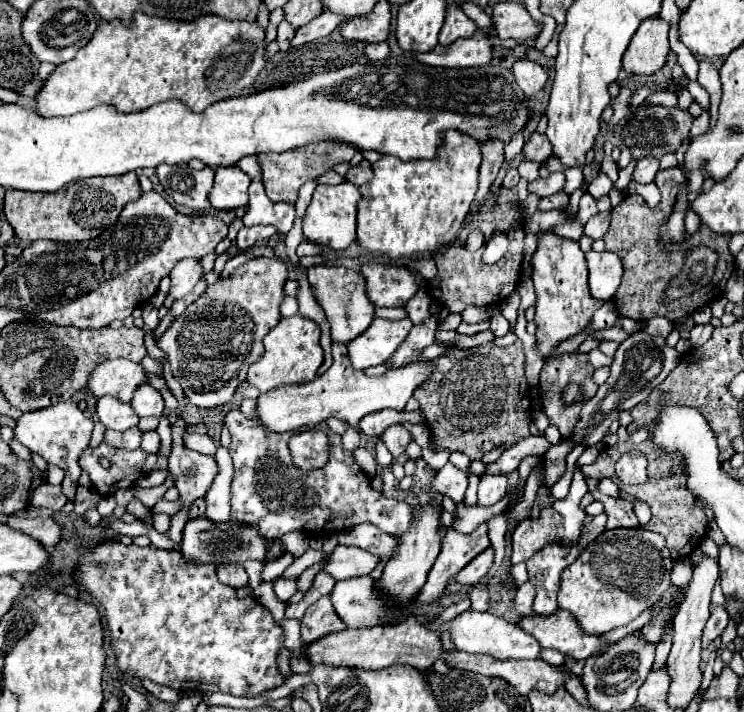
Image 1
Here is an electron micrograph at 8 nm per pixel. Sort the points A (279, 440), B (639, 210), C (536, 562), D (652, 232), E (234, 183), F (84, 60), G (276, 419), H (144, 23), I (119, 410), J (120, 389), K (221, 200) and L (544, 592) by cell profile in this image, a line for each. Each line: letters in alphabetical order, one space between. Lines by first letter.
A
B D
C L
E K
F H
G
I
J

